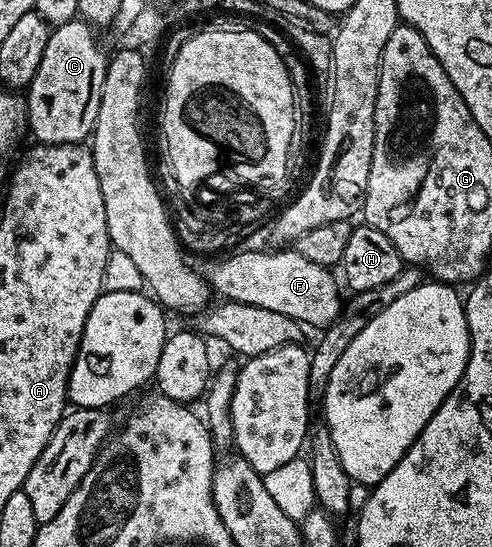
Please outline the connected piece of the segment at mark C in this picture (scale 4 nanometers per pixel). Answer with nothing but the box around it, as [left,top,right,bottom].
[24,20,108,146]

